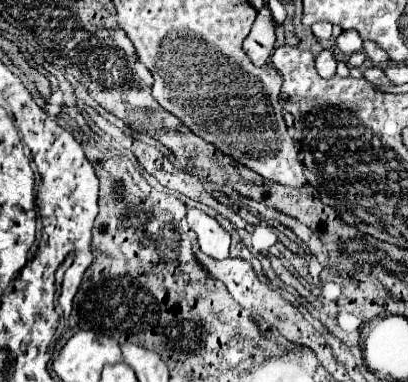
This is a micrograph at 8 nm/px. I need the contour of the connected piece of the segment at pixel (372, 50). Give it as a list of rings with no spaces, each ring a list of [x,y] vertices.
[[[365,41],[365,43],[363,43],[363,51],[365,51],[365,55],[373,61],[373,65],[387,65],[387,63],[389,63],[387,53],[385,53],[381,47],[377,47],[375,43],[371,43],[371,41]]]

